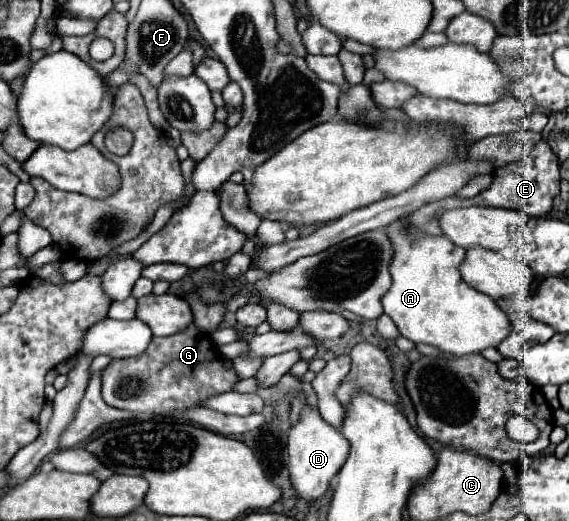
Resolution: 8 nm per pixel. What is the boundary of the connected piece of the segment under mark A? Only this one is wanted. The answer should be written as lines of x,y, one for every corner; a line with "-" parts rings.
402,220
390,224
386,230
390,240
394,242
394,258
390,264
392,274
392,286
382,298
384,314
392,318
392,322
398,326
400,334
414,344
430,344
438,348
440,352
448,352
454,356
468,356
468,354
480,354
486,348
496,348
506,334
510,334
512,320
508,314
504,314
490,296
470,288
458,274
458,262
462,262
466,250
454,246
446,236
426,236
420,234
416,228
408,226

